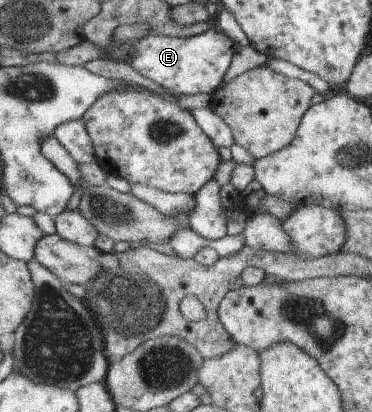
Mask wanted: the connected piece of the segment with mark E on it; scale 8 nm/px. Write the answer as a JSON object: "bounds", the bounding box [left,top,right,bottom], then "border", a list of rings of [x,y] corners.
{"bounds":[128,27,236,94],"border":[[[211,27],[203,34],[188,37],[169,35],[137,39],[130,46],[128,62],[141,75],[175,94],[213,94],[231,68],[236,45],[223,31]]]}

